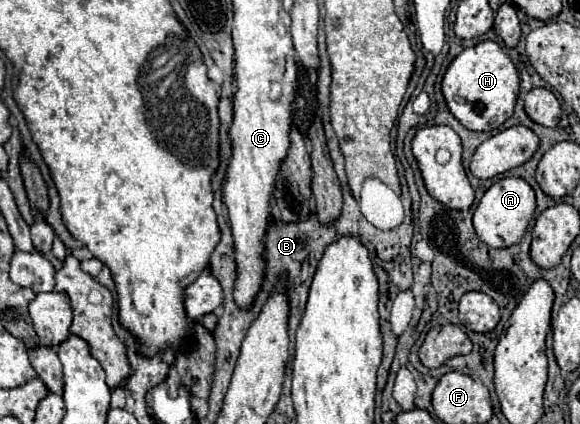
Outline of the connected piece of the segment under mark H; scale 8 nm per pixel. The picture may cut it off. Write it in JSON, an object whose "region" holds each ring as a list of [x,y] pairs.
{"region":[[[481,41],[475,47],[461,51],[449,65],[441,91],[449,111],[471,131],[491,131],[503,125],[511,115],[519,95],[519,77],[511,59],[499,43]]]}

